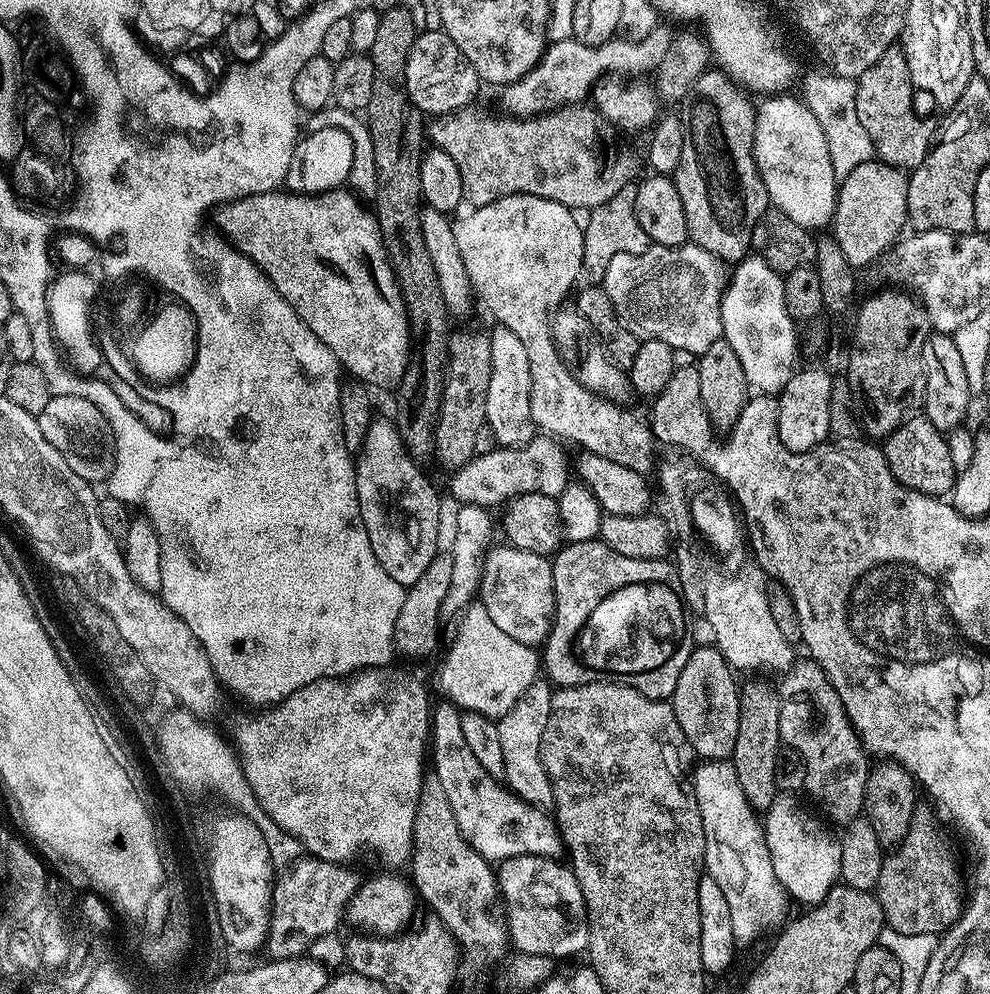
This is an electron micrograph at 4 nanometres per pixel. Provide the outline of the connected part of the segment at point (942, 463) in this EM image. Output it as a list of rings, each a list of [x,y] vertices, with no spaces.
[[[922,414],[909,416],[902,426],[895,428],[883,441],[882,451],[894,478],[910,490],[944,498],[955,486],[958,471],[951,462],[945,433]]]

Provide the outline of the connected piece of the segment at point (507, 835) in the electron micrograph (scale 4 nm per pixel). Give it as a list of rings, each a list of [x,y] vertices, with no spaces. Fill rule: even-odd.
[[[443,702],[431,709],[430,712],[430,760],[434,763],[434,771],[446,789],[446,798],[450,801],[450,810],[454,810],[454,822],[458,822],[458,830],[462,830],[462,838],[478,854],[482,854],[489,862],[499,862],[511,856],[551,856],[559,857],[565,851],[564,841],[560,837],[555,819],[544,813],[543,807],[530,801],[523,800],[511,788],[505,786],[497,777],[492,776],[470,754],[470,746],[466,746],[466,738],[460,733],[460,712],[455,704]]]

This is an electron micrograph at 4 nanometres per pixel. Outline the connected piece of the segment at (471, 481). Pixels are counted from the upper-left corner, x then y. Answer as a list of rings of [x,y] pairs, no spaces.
[[[536,434],[517,447],[499,446],[490,453],[473,456],[470,462],[466,462],[466,466],[462,466],[459,471],[451,473],[452,496],[456,499],[455,503],[457,505],[473,504],[492,510],[495,509],[495,504],[501,503],[500,505],[503,505],[512,500],[513,497],[522,494],[544,494],[558,498],[570,482],[570,476],[568,476],[570,460],[568,464],[568,456],[564,453],[563,447],[565,448],[565,445],[559,439],[547,434]]]

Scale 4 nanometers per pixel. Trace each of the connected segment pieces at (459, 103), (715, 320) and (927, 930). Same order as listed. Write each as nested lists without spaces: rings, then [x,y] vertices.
[[[424,30],[417,35],[408,55],[404,85],[413,106],[419,108],[421,113],[432,112],[433,117],[438,117],[445,112],[467,109],[471,105],[468,103],[475,98],[476,91],[482,88],[482,81],[474,66],[470,66],[466,54],[454,46],[454,42],[443,30]]]
[[[691,242],[680,245],[660,245],[653,243],[642,254],[614,254],[602,287],[610,298],[622,326],[630,330],[640,340],[666,342],[677,353],[689,352],[689,357],[698,358],[709,346],[714,346],[723,337],[722,306],[726,285],[725,261],[714,254],[702,250],[702,246]]]
[[[913,819],[904,840],[891,854],[885,855],[884,865],[878,874],[874,889],[876,901],[882,906],[884,923],[898,934],[943,934],[953,928],[964,914],[966,888],[960,864],[951,852],[952,844],[928,820]]]

